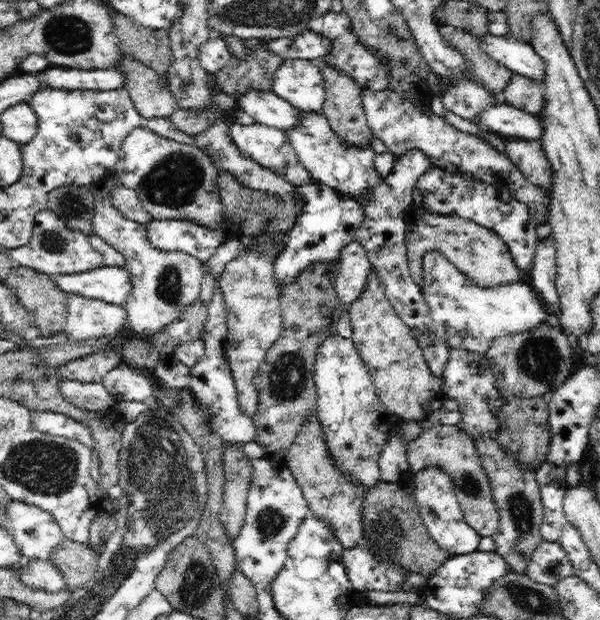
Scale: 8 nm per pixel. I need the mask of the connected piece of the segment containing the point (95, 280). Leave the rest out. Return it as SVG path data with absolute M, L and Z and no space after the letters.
M103 266L84 273L58 274L53 277L56 288L66 294L104 301L107 305L123 306L132 292L132 279L125 268Z

